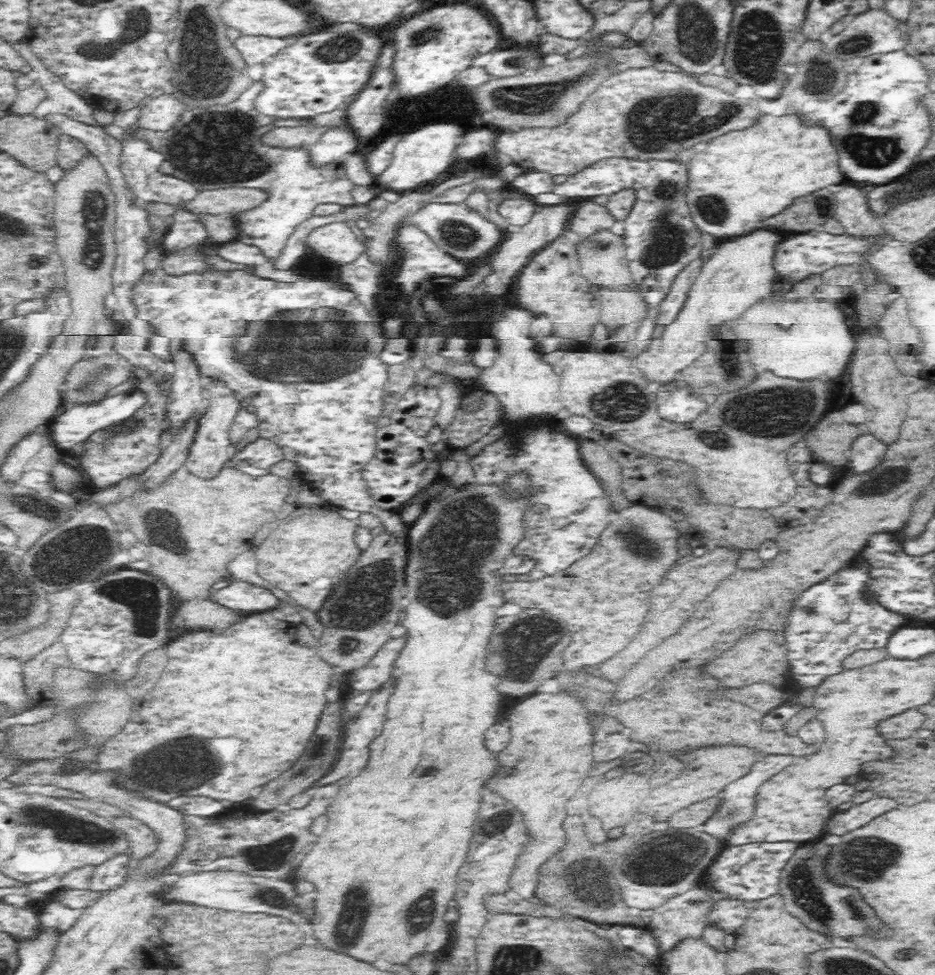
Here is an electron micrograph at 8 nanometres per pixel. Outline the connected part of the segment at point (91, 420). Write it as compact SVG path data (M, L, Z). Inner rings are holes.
M136 389L110 397L106 396L100 402L68 406L62 414L57 417L54 416L54 422L50 424L49 438L53 441L52 444L62 453L73 452L76 455L81 454L82 444L88 440L90 434L130 418L144 403L143 394L139 392L139 389Z

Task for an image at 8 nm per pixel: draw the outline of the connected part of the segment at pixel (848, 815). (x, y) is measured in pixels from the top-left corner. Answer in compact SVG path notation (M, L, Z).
M874 796L864 804L852 806L846 812L838 810L838 814L832 814L832 820L828 820L826 828L823 828L823 835L840 836L840 834L846 834L850 830L856 830L856 828L868 824L873 818L897 808L896 800Z

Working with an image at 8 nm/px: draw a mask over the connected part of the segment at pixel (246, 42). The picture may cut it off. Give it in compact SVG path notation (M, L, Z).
M242 35L232 41L233 47L239 52L245 67L260 64L266 58L274 56L276 52L286 46L286 42L290 42L290 40L256 35Z

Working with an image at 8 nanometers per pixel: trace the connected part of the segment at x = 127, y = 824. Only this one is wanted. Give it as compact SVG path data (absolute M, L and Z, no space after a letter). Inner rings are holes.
M130 814L129 817L109 818L109 820L112 820L114 827L126 833L127 841L132 849L131 858L140 860L156 852L159 842L155 832L144 822L140 822Z

